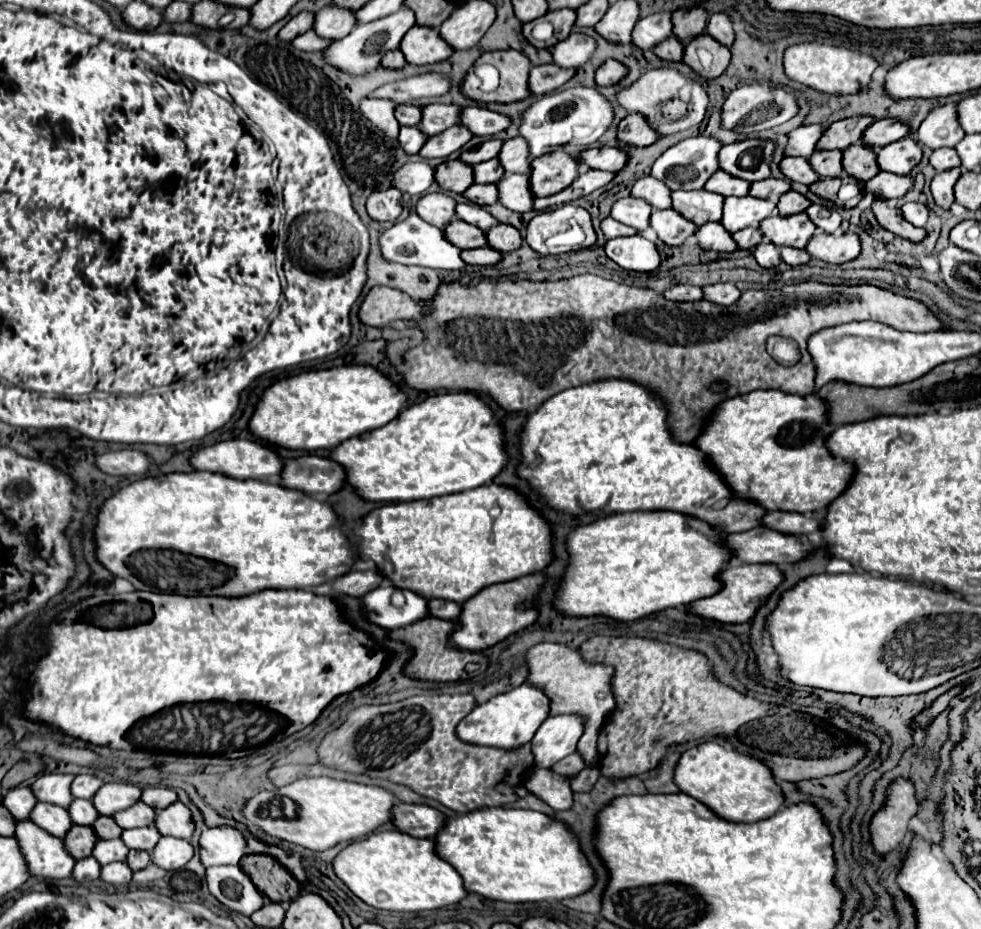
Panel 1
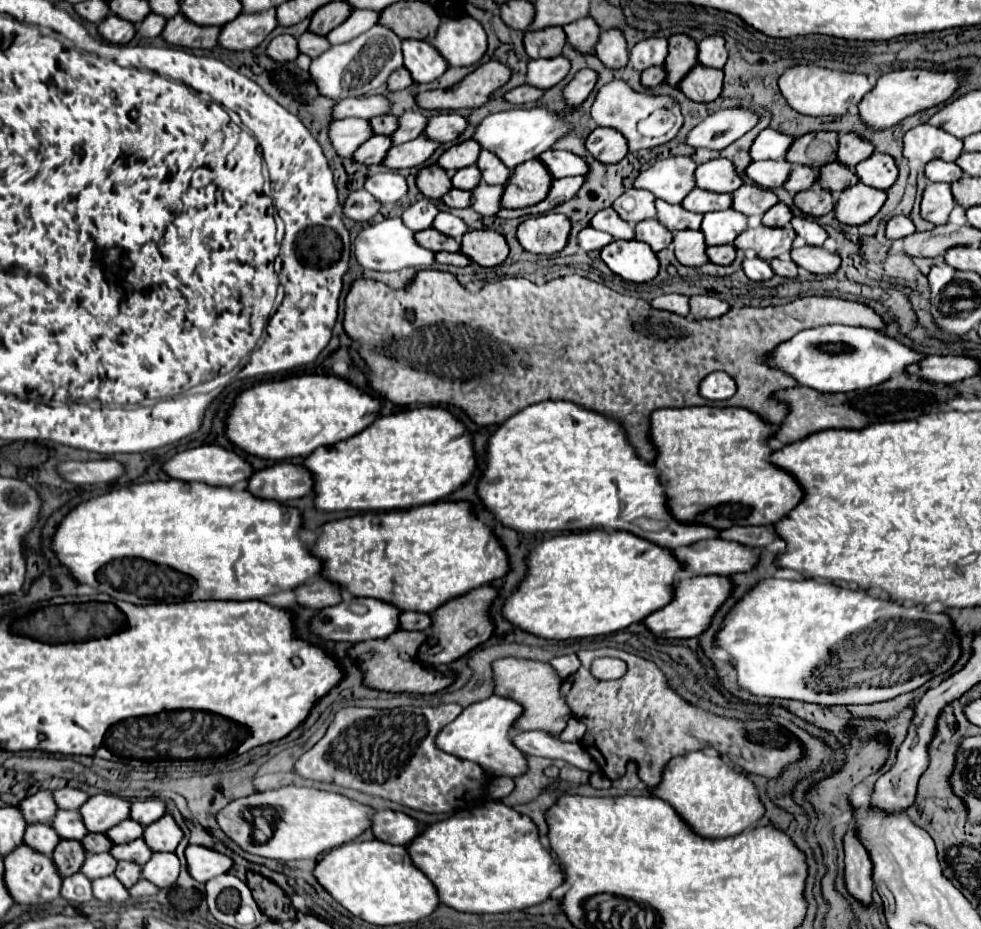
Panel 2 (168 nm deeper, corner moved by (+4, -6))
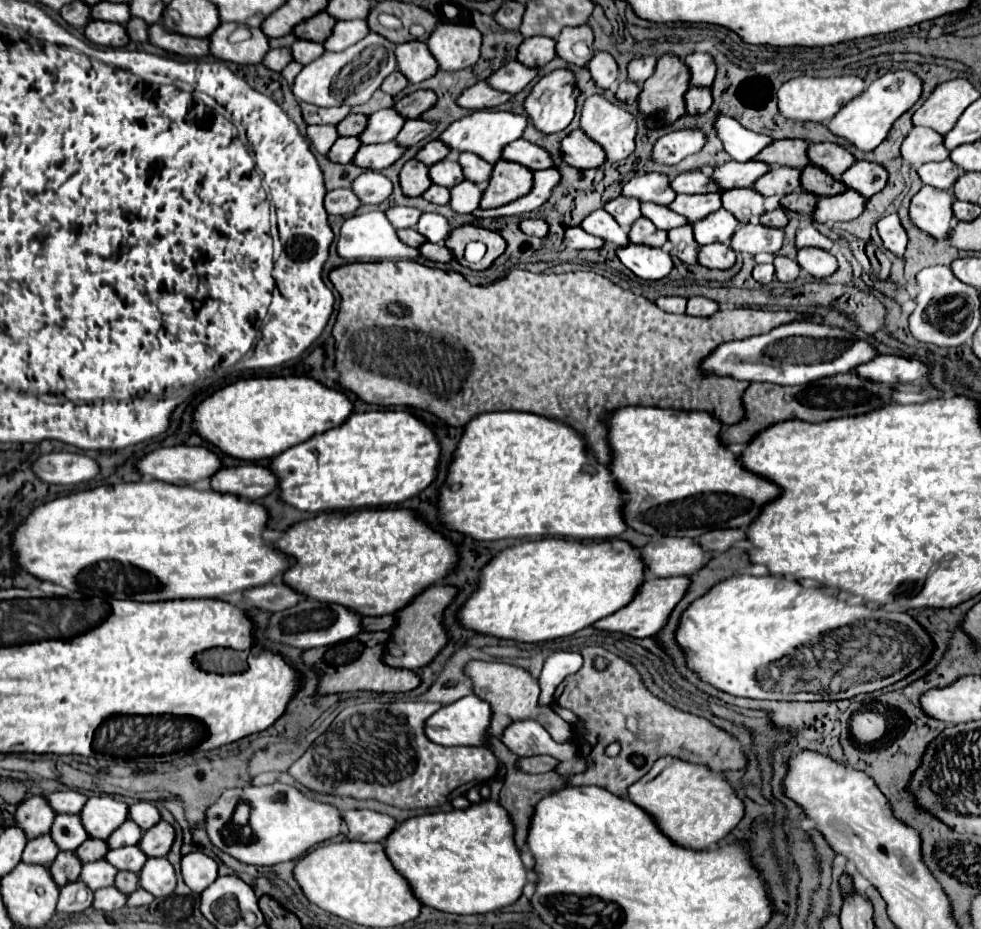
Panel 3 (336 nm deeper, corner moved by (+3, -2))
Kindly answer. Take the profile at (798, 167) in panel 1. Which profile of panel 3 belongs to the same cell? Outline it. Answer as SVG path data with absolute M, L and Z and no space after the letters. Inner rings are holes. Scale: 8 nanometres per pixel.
M750 160L750 162L728 162L726 166L714 168L712 178L722 186L722 190L754 186L754 182L772 170L770 164Z

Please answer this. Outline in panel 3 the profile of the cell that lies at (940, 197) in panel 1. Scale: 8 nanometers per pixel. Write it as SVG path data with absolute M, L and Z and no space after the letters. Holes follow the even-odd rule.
M922 186L922 190L910 202L912 222L936 240L948 238L952 216L952 194L948 190Z

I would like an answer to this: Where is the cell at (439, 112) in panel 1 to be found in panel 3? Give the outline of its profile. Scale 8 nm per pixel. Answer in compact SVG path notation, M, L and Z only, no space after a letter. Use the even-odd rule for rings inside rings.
M390 108L390 110L378 110L370 116L370 126L366 126L366 130L362 132L362 142L364 144L378 144L378 142L392 142L398 132L402 130L404 122L408 118L404 118L398 110Z

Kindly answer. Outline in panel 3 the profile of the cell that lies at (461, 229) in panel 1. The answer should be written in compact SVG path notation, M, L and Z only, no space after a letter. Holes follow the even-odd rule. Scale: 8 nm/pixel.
M414 228L398 230L398 236L402 238L402 242L406 242L408 246L414 246L414 248L420 248L426 242L426 238L422 234L418 234L418 230L414 230Z

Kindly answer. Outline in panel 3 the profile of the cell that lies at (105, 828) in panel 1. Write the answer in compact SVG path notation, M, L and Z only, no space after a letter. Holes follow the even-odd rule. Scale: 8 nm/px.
M88 838L80 848L76 848L76 856L82 862L92 862L92 860L104 858L106 852L108 852L108 844L106 844L106 840L100 840L100 838Z

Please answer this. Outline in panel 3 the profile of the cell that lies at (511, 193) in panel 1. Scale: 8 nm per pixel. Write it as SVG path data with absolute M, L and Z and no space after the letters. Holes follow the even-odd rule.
M468 180L460 182L450 192L452 192L450 206L458 214L472 214L480 206L480 200L484 196L484 188L474 184L474 182L468 182Z

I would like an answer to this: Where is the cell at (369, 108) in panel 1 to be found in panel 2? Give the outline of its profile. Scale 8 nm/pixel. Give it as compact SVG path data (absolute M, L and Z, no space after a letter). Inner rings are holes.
M361 118L335 120L329 126L329 140L339 156L353 154L353 150L357 150L359 144L371 136L373 132L371 132L369 120L361 120Z

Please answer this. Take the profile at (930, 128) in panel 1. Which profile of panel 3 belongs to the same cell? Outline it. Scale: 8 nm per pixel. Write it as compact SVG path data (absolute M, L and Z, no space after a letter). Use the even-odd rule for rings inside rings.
M916 126L902 142L902 158L914 168L920 168L926 162L942 162L950 156L950 150L944 144L944 136L926 126Z

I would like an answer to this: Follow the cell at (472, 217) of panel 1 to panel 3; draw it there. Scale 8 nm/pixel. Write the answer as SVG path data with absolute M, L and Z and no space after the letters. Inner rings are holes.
M422 214L422 218L418 220L416 230L420 234L424 234L428 242L444 244L452 228L450 228L448 220L444 216L440 216L440 214Z

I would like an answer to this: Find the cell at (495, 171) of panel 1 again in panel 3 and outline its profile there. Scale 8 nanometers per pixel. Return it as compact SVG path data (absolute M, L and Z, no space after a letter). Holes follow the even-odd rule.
M446 158L446 160L430 166L430 180L438 186L452 188L452 186L456 186L458 182L464 180L464 172L462 172L462 166L456 160Z

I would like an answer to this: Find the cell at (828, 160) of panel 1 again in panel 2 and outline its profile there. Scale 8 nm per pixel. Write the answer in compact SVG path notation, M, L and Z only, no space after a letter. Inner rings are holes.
M793 166L793 170L791 170L783 188L791 194L797 194L797 192L803 192L803 190L811 188L815 182L817 182L817 172L815 170L811 170L809 166Z

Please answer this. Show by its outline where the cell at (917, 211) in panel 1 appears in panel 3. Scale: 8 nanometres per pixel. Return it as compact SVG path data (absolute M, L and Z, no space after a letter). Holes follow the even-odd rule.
M888 214L876 226L878 226L878 234L880 234L884 246L888 250L892 250L896 256L904 256L908 236L906 236L906 230L900 224L900 216L898 214Z

